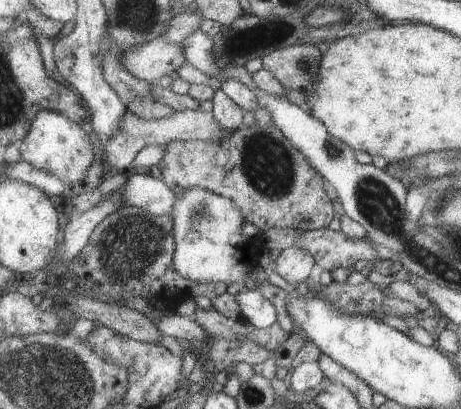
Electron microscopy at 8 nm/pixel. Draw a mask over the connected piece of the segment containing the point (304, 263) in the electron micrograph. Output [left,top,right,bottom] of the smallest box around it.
[276,247,316,284]

